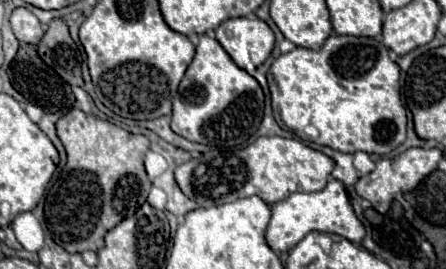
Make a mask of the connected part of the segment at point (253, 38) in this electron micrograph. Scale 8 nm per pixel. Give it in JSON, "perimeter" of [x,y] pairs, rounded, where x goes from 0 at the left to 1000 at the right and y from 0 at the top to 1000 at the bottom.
{"perimeter":[[[578,63],[511,71],[484,108],[484,145],[520,227],[565,275],[614,182],[614,115]]]}

